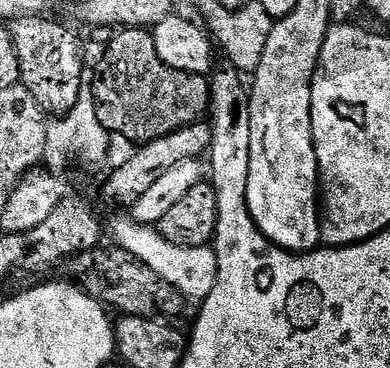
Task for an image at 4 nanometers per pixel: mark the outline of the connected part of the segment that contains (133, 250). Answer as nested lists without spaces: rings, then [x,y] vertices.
[[[130,217],[119,219],[112,225],[111,231],[115,234],[114,246],[120,251],[128,251],[137,261],[141,261],[157,277],[169,281],[173,289],[177,289],[181,294],[186,295],[188,300],[202,301],[213,293],[215,276],[219,274],[219,262],[215,256],[214,246],[206,247],[182,247],[173,245],[165,241],[165,237],[159,235],[154,226],[146,223],[137,223]]]

